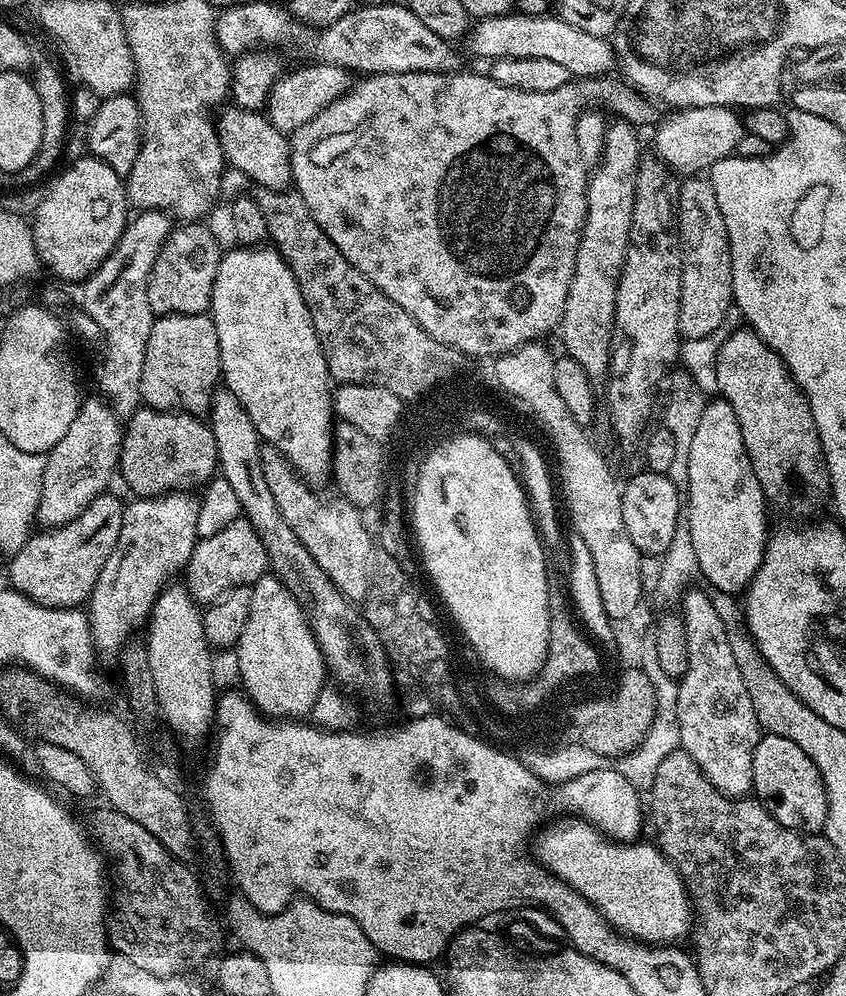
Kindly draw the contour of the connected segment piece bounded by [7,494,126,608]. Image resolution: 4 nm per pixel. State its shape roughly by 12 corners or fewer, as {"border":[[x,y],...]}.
{"border":[[94,498],[29,536],[9,585],[80,608],[118,542],[126,504]]}

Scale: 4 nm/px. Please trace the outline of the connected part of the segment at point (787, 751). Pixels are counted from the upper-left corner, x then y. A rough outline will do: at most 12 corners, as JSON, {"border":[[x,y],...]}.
{"border":[[761,735],[752,792],[782,826],[816,834],[826,786],[790,738]]}

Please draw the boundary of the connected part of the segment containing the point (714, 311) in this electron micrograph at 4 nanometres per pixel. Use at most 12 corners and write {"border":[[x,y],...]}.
{"border":[[711,179],[681,183],[680,335],[733,307],[730,238]]}

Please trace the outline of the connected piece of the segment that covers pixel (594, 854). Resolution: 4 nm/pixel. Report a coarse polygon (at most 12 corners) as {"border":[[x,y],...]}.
{"border":[[586,820],[550,825],[535,859],[617,932],[693,931],[684,880],[655,843]]}

